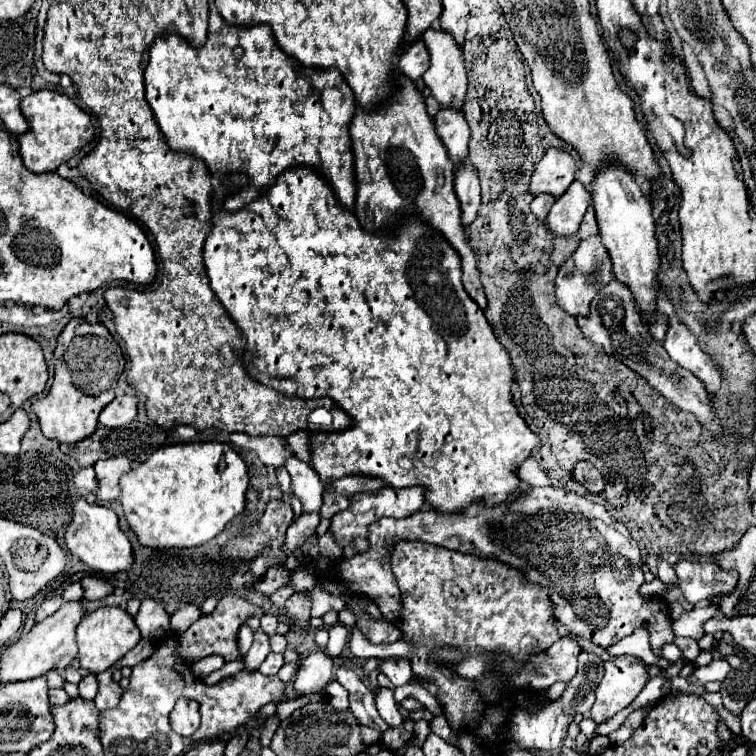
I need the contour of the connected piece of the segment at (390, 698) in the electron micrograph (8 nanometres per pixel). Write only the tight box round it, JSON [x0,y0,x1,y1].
[375,688,403,726]

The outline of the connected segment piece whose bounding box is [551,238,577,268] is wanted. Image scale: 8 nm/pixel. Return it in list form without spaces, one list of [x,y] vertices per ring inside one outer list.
[[[553,238],[553,252],[551,252],[551,260],[553,260],[553,264],[559,268],[569,256],[571,256],[571,252],[575,250],[575,242],[573,244],[567,244],[567,242],[563,242],[561,244],[561,240],[563,238]]]

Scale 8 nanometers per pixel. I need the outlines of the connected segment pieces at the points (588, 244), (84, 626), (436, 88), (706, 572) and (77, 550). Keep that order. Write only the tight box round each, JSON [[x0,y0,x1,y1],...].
[[555,236,613,318],[77,606,141,672],[423,30,467,110],[675,560,737,604],[65,498,133,574]]

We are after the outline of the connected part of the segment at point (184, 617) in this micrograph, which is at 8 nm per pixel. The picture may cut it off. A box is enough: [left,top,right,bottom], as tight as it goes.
[171,604,201,634]

